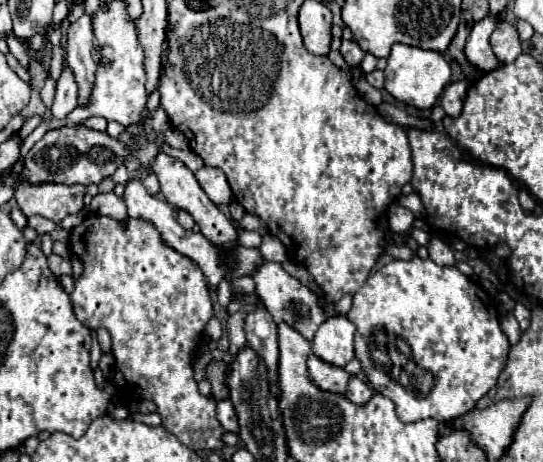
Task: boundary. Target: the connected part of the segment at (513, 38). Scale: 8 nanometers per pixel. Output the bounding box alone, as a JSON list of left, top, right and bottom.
[490,21,522,63]

